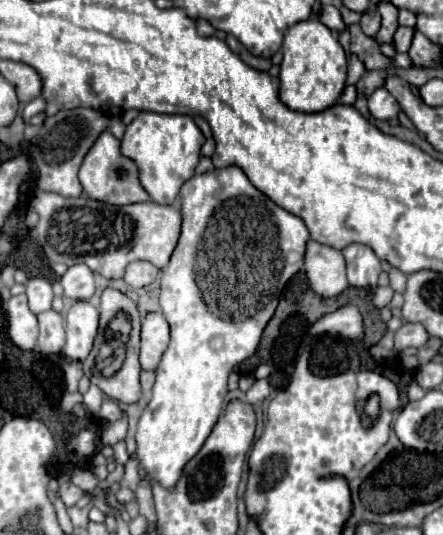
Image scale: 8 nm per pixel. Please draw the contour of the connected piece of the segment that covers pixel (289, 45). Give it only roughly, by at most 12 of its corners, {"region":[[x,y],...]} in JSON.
{"region":[[316,18],[288,28],[280,100],[298,112],[338,102],[346,52]]}

